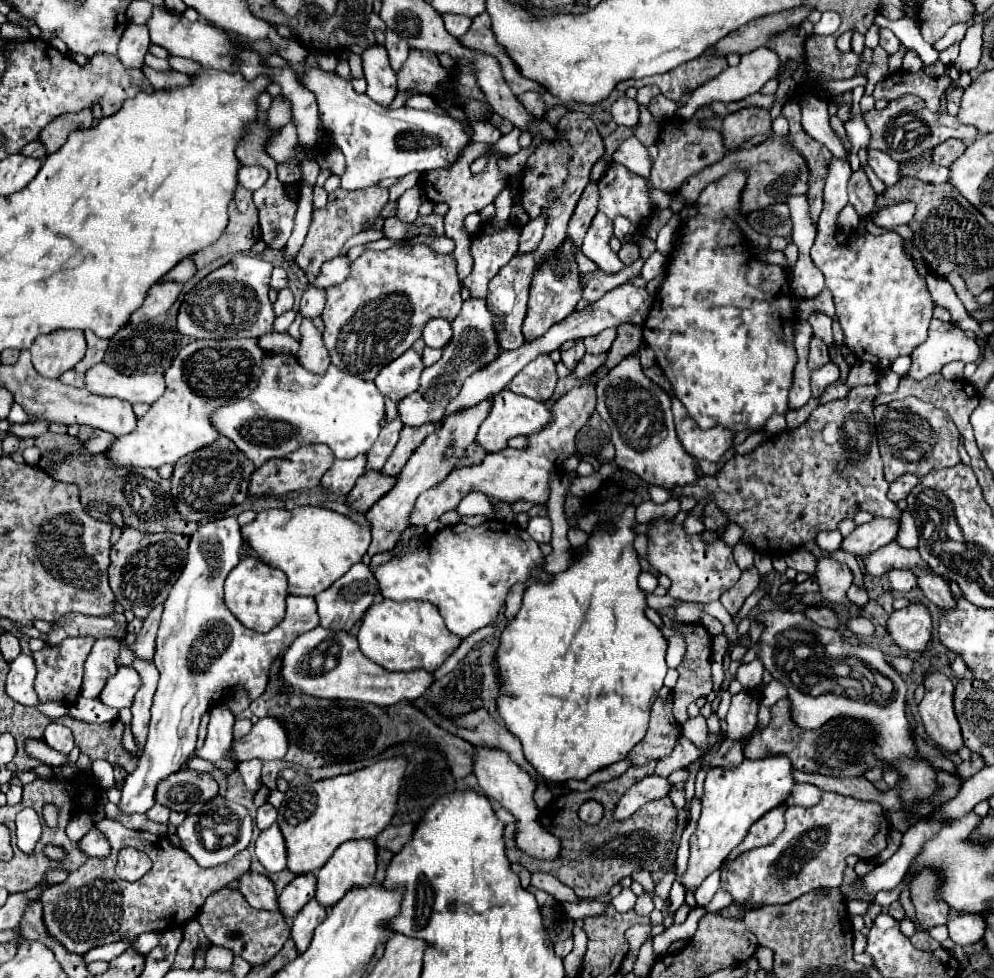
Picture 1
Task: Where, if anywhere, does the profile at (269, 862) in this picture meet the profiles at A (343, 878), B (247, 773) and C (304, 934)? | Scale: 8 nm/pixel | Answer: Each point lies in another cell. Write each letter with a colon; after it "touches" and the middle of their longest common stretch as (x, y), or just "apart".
A: apart
B: apart
C: apart

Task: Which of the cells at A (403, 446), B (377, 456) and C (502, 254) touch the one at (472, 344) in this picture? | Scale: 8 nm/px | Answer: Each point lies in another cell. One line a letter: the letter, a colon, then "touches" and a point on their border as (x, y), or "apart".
A: touches (421, 425)
B: touches (398, 414)
C: touches (477, 298)

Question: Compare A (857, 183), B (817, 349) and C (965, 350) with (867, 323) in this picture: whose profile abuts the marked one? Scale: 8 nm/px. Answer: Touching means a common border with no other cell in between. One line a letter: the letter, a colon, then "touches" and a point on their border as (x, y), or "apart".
A: touches (846, 188)
B: apart
C: touches (925, 338)

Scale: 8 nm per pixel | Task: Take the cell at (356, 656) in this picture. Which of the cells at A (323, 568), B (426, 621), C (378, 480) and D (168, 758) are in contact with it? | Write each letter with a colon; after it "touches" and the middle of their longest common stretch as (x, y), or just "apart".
A: apart
B: touches (384, 667)
C: apart
D: touches (297, 637)

